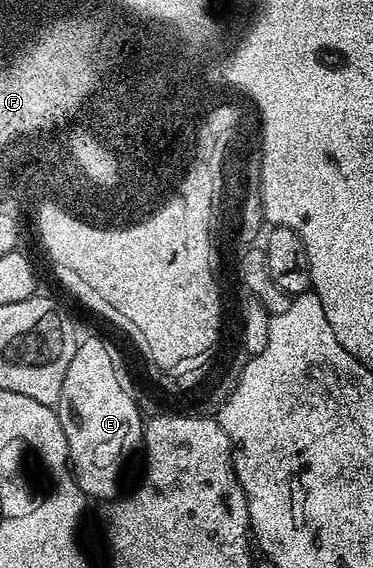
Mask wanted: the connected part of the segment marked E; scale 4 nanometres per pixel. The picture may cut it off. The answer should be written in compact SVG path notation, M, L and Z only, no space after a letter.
M100 337L79 342L62 379L62 395L54 406L68 444L72 476L85 498L97 497L107 503L121 492L120 472L132 452L137 452L144 436L144 421L134 398L120 382L112 353Z

